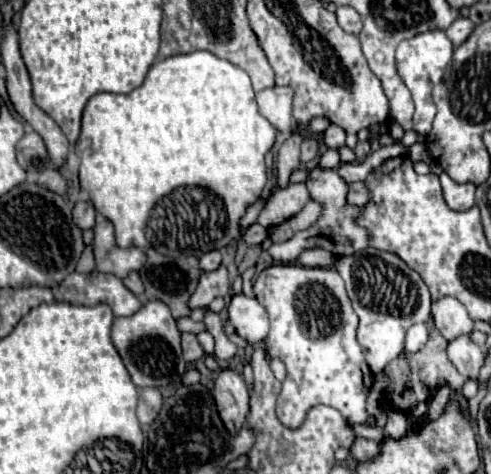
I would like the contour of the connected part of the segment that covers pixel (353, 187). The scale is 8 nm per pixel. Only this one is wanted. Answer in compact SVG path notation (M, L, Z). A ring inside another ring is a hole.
M353 182L349 184L349 196L347 200L351 204L357 204L357 206L365 206L369 200L371 200L371 192L369 188L365 186L365 182Z

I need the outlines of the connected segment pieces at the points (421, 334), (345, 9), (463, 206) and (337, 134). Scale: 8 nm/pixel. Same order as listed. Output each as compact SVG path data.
M413 324L405 336L405 350L417 352L425 346L425 342L427 342L427 326L425 324Z
M339 6L335 14L337 14L339 26L341 26L345 32L357 36L357 34L363 30L363 22L361 22L359 14L357 14L353 8L349 8L349 6Z
M441 174L441 186L451 210L469 210L475 206L475 184L457 184L447 174Z
M331 124L325 132L323 132L323 144L327 148L341 148L345 144L345 130Z

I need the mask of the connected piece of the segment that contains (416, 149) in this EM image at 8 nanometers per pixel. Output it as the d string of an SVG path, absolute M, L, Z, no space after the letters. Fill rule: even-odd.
M415 142L413 148L409 150L409 156L411 156L413 162L417 162L417 160L425 160L427 164L433 162L433 158L431 158L431 154L429 154L429 150L427 150L427 146L423 142Z

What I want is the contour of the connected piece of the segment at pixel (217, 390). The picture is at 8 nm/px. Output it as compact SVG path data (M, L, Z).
M225 368L219 372L219 376L215 378L213 398L227 430L239 430L247 422L249 390L239 370Z

